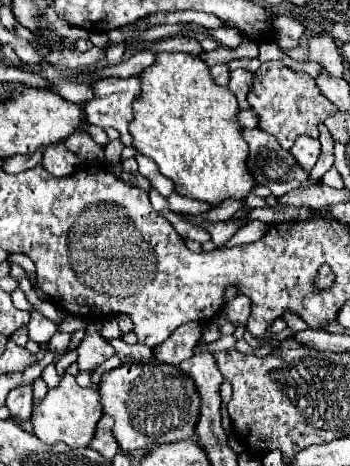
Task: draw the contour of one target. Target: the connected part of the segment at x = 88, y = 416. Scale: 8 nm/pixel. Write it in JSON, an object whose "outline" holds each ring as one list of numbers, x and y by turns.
{"outline":[[65,374,55,390,49,390,45,400,33,408,33,432,45,444,65,442,69,448,89,446,95,436,95,426,103,416,103,408,99,402,99,392,91,388,81,388,75,382,75,376]]}

